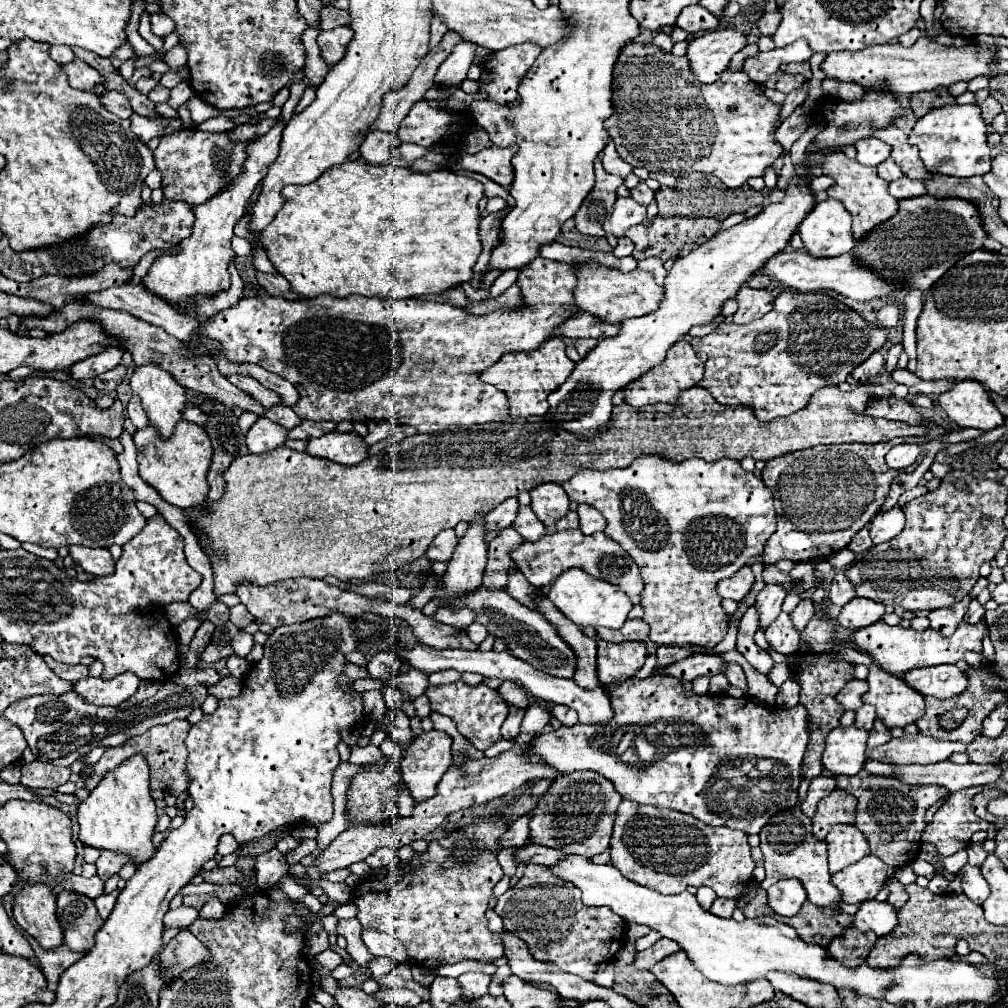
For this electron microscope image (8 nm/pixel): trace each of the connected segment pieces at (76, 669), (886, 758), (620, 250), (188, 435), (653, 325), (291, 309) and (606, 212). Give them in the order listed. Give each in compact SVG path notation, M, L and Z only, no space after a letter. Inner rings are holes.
M48 655L48 657L44 657L44 659L46 659L46 663L48 663L54 671L58 671L58 673L60 673L60 677L62 677L62 679L70 681L72 685L74 685L74 681L80 681L80 679L88 677L88 667L86 667L86 665L82 665L82 663L78 663L78 665L66 665L66 663L58 663L58 661L56 661L56 659L52 659L50 655Z
M918 731L916 735L904 733L898 739L890 739L882 747L868 749L866 757L882 763L896 763L896 765L904 765L904 763L928 765L928 763L946 761L950 753L964 753L964 743L936 739L932 735L924 735Z
M620 237L618 245L614 249L614 255L616 257L626 257L626 255L632 255L632 251L634 251L634 243L628 237Z
M182 419L176 423L174 433L168 439L162 439L158 435L160 433L154 425L146 425L134 433L140 477L148 485L152 485L162 495L162 499L166 499L170 505L188 509L188 507L204 503L208 495L206 473L212 459L212 445L206 431L200 425Z
M796 167L796 177L790 181L782 203L766 205L764 211L756 217L744 219L732 229L716 233L710 241L706 241L686 257L678 259L666 275L664 299L658 311L638 319L622 321L620 333L616 337L600 339L600 343L582 361L578 361L574 373L556 391L548 395L548 415L554 417L554 423L560 429L566 429L568 433L578 437L598 435L600 427L610 421L612 395L630 381L638 379L650 367L662 363L666 351L682 335L686 335L692 325L710 323L718 315L722 303L734 297L742 283L748 281L750 275L754 275L766 259L770 259L774 253L782 251L788 245L792 233L802 223L804 215L810 213L816 203L812 191L808 189L810 179L806 177L806 185L798 185L798 179L802 175L806 177L808 171Z
M536 257L534 261L530 261L530 265L520 269L518 281L516 285L522 291L522 305L518 309L510 309L510 311L494 311L494 313L486 313L486 315L472 315L460 307L454 307L450 303L438 303L438 301L424 301L424 299L394 299L394 301L386 301L380 297L358 297L358 295L348 295L348 297L332 297L332 295L318 295L314 299L300 299L300 301L286 301L282 297L270 297L270 295L262 295L262 297L244 297L238 301L238 305L224 309L222 313L218 313L218 317L212 317L208 321L202 323L202 335L220 341L224 347L224 355L230 361L236 363L256 363L262 365L266 371L276 373L284 379L288 379L300 393L298 403L292 407L296 411L296 415L300 419L312 419L312 421L376 421L376 419L384 419L384 421L392 421L392 423L404 423L404 425L412 425L418 429L418 433L436 433L442 429L454 429L454 427L472 427L478 423L490 423L490 421L504 421L508 417L508 399L506 393L502 393L500 389L496 389L494 385L486 385L480 381L480 373L488 367L492 367L502 355L506 353L514 353L514 351L534 351L538 349L542 343L546 343L548 339L554 337L554 331L560 329L560 325L570 319L572 315L576 315L580 309L574 305L574 287L578 283L578 269L572 263L560 263L560 261L552 261L552 259L544 259L544 257Z
M594 161L596 169L596 185L584 199L580 211L576 213L576 229L584 235L606 235L602 225L610 219L616 203L616 189L622 185L622 179L604 171L602 161Z

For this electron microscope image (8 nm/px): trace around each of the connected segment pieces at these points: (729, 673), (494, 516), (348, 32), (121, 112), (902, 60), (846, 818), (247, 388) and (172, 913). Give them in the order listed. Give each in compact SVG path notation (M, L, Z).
M728 663L728 667L726 667L726 673L724 673L724 675L728 677L730 685L736 685L736 687L740 687L744 693L748 693L746 675L744 675L744 671L742 671L742 667L740 667L738 663Z
M510 497L510 499L506 499L502 505L498 505L496 509L492 509L492 511L488 513L486 529L488 529L488 531L494 531L494 529L510 527L512 521L516 519L516 515L518 515L518 499L516 499L516 497Z
M348 25L344 27L336 27L330 31L322 31L318 35L318 45L322 49L322 57L326 59L326 63L338 63L344 57L346 45L352 37L352 29Z
M106 91L102 95L102 105L106 105L114 115L124 117L124 119L132 117L132 113L134 113L134 109L130 107L128 97L124 93L118 93L118 91Z
M922 35L912 47L902 47L900 43L892 45L868 45L860 51L832 51L826 55L820 69L826 77L836 81L848 81L858 83L864 89L888 89L892 93L918 93L918 91L932 91L938 85L950 87L956 81L970 81L976 75L988 75L992 77L994 71L988 67L994 57L996 47L984 49L980 45L976 47L946 47L938 45L936 41Z
M834 789L830 795L826 795L818 803L818 811L812 819L814 837L824 839L832 825L836 823L854 823L856 819L856 797L850 793L844 793L842 789Z
M230 375L228 381L232 385L236 385L238 389L242 389L244 393L248 393L254 401L258 401L262 407L274 407L274 405L280 405L280 397L278 393L262 387L256 379L252 377L244 377L244 375Z
M182 905L178 909L170 909L164 915L164 925L166 927L188 927L196 917L198 917L198 909L190 905Z

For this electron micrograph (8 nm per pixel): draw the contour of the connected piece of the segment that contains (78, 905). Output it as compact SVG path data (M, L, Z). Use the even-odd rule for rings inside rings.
M62 891L58 895L56 915L64 931L66 947L78 953L86 953L94 947L94 935L104 925L104 919L100 919L90 897L74 891Z

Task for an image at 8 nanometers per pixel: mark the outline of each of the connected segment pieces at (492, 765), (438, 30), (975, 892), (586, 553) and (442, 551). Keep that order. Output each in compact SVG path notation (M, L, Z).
M516 745L510 751L504 751L498 757L492 757L492 759L484 757L480 761L466 761L462 765L452 765L444 773L444 777L440 779L434 797L430 797L426 801L414 801L414 809L412 809L410 817L398 817L398 819L394 819L394 821L390 821L386 825L358 823L358 825L348 827L318 857L318 865L316 867L308 867L306 879L298 879L296 877L296 881L306 885L308 877L310 879L320 879L320 875L324 871L332 871L332 869L340 869L340 867L350 867L356 861L364 861L378 847L398 849L402 845L408 845L410 841L426 837L428 833L432 833L446 819L446 815L450 815L454 811L464 811L464 809L468 809L472 805L488 803L494 797L502 797L502 795L510 793L512 789L524 785L526 781L532 781L532 779L554 779L558 775L558 773L554 773L554 769L550 769L546 765L534 765L534 763L526 761L522 757L522 749L524 747L526 745Z
M438 19L432 21L432 39L430 39L430 49L434 49L434 47L442 41L442 37L444 37L446 31L448 31L448 29L446 29L446 25L442 25L442 21L438 21Z
M964 865L958 875L962 877L964 895L966 895L968 899L972 899L974 903L982 905L982 903L986 901L986 897L990 895L990 887L988 887L988 881L984 879L984 875L980 873L980 867Z
M578 529L566 531L566 533L558 533L558 531L548 533L536 543L524 541L524 545L520 545L516 551L512 551L512 559L514 559L516 567L526 575L526 579L534 587L544 587L544 585L556 581L564 571L568 571L572 567L580 567L586 573L590 573L592 577L618 585L632 603L640 601L640 591L644 585L644 581L640 577L640 569L634 563L634 559L616 541L612 541L606 533L584 535Z
M444 529L432 543L430 549L426 551L426 557L430 561L450 561L452 551L456 545L456 533L454 529Z

